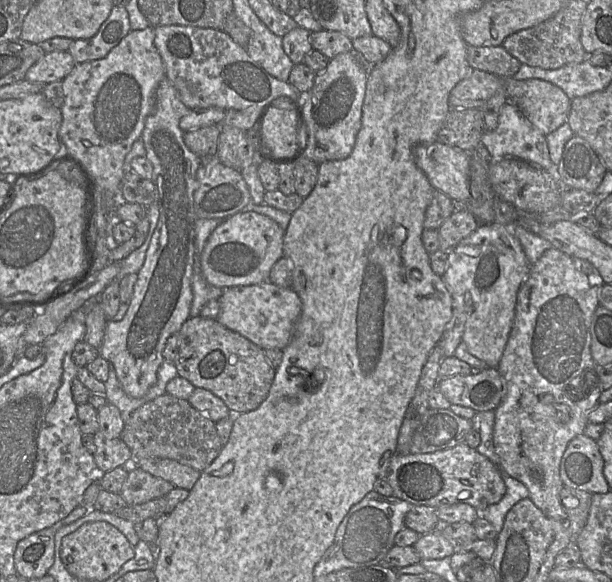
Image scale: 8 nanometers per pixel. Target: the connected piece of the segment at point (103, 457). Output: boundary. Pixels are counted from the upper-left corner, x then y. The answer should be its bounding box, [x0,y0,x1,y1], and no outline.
[93,430,132,472]

